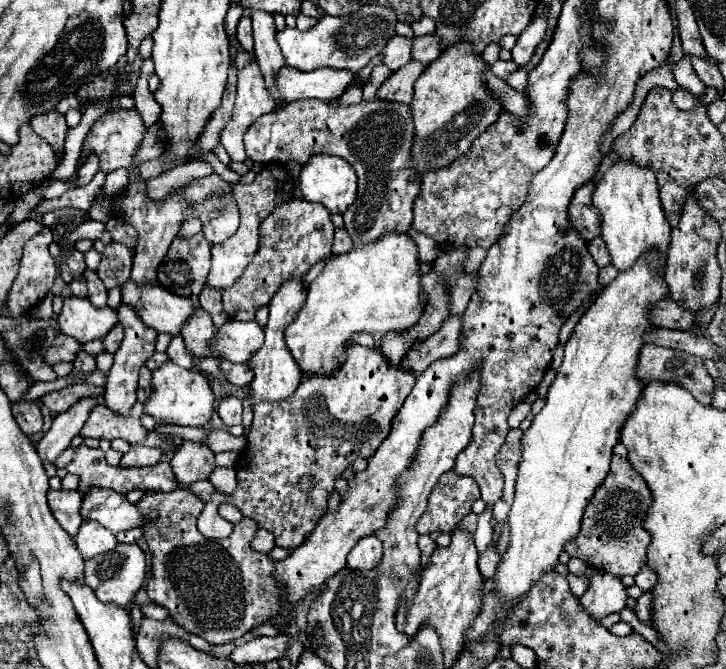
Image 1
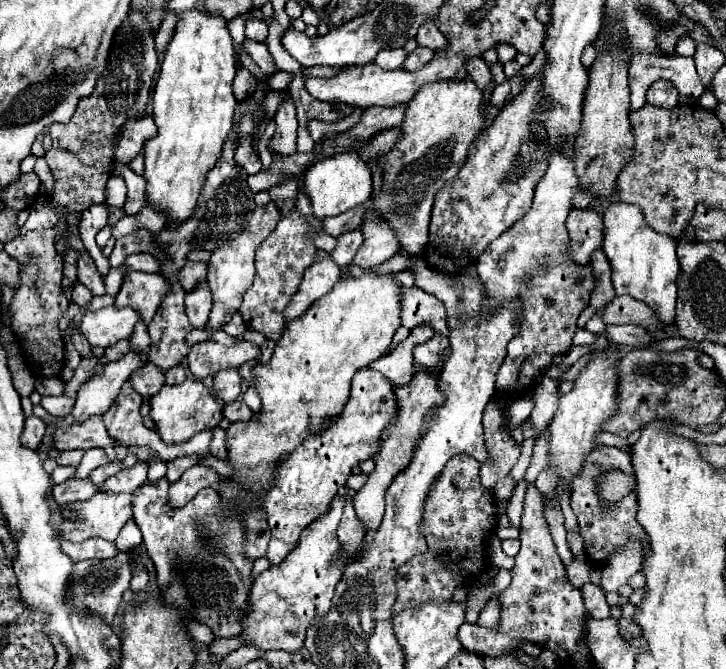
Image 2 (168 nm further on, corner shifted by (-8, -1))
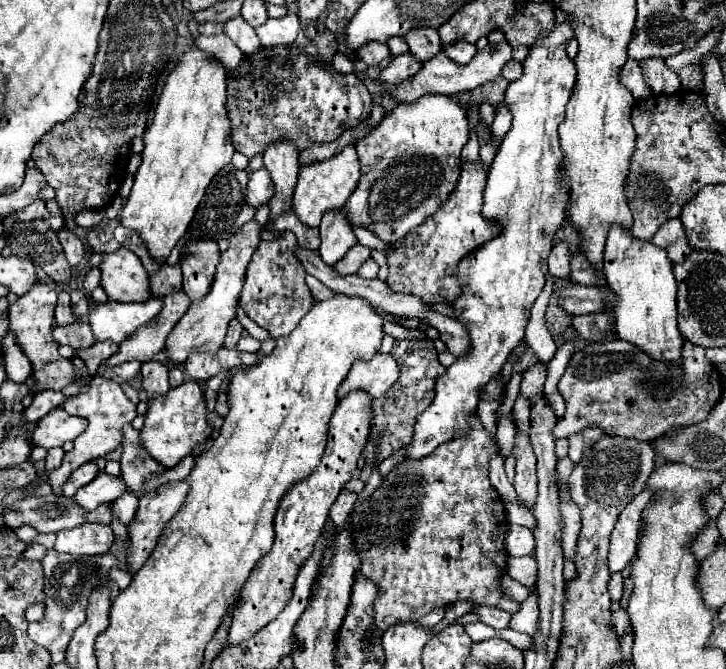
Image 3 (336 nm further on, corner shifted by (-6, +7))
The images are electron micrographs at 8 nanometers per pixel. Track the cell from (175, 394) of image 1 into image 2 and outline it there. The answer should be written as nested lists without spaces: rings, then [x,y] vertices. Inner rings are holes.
[[[188,378],[180,386],[164,384],[162,390],[150,398],[150,418],[156,424],[156,432],[166,444],[182,444],[188,442],[196,432],[204,432],[216,428],[222,420],[224,404],[218,402],[202,382]]]

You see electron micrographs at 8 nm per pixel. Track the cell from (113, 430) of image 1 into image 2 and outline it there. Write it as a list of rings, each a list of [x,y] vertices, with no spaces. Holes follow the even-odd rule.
[[[92,416],[80,424],[72,424],[68,428],[56,428],[52,432],[52,446],[56,450],[104,448],[110,452],[112,438],[108,436],[100,416]]]

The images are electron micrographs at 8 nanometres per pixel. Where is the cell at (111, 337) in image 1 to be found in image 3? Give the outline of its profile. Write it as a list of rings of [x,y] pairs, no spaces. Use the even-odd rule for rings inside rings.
[[[96,342],[94,346],[90,346],[88,350],[78,350],[76,354],[86,362],[86,368],[88,368],[88,374],[94,376],[98,366],[108,360],[114,352],[118,350],[118,344],[116,342]]]

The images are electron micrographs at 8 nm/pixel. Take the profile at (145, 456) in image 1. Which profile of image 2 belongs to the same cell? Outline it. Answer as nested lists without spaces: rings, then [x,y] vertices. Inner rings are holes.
[[[138,462],[128,470],[120,470],[118,474],[114,474],[112,478],[108,478],[100,490],[102,492],[116,492],[116,494],[132,494],[136,488],[140,488],[146,480],[148,474],[148,464],[146,462]]]

